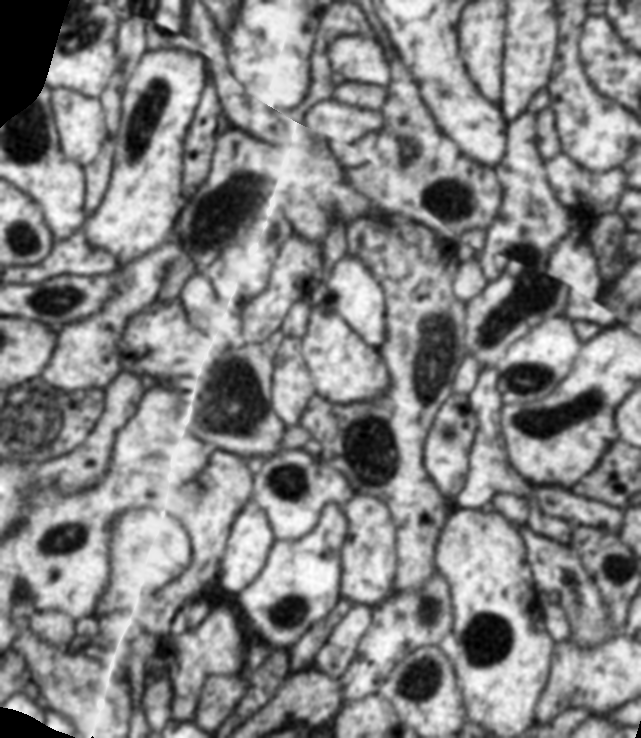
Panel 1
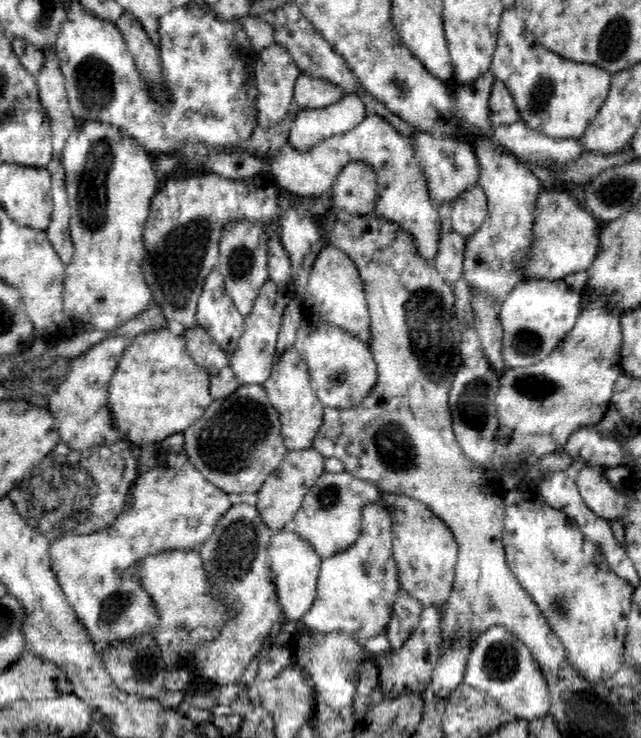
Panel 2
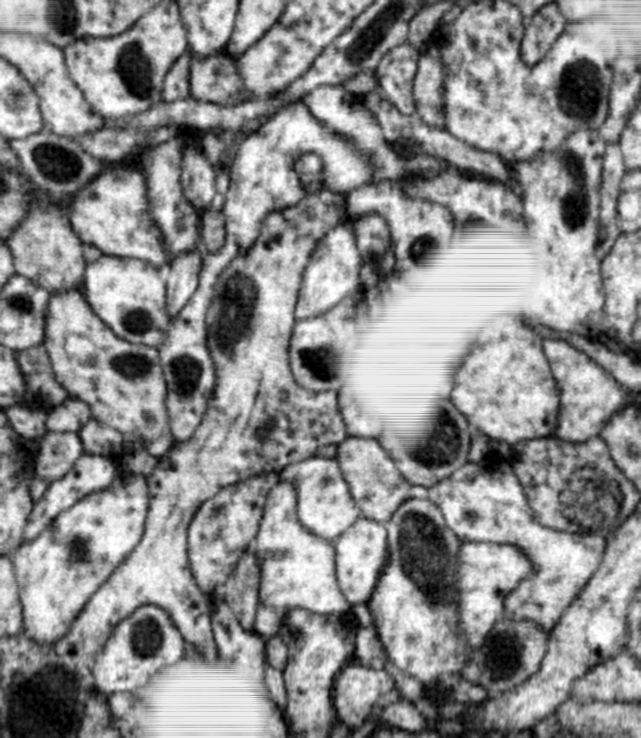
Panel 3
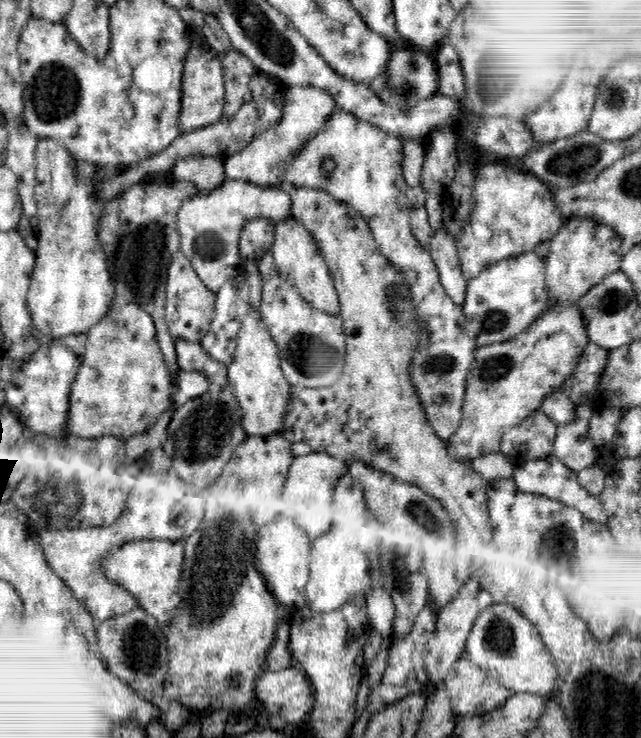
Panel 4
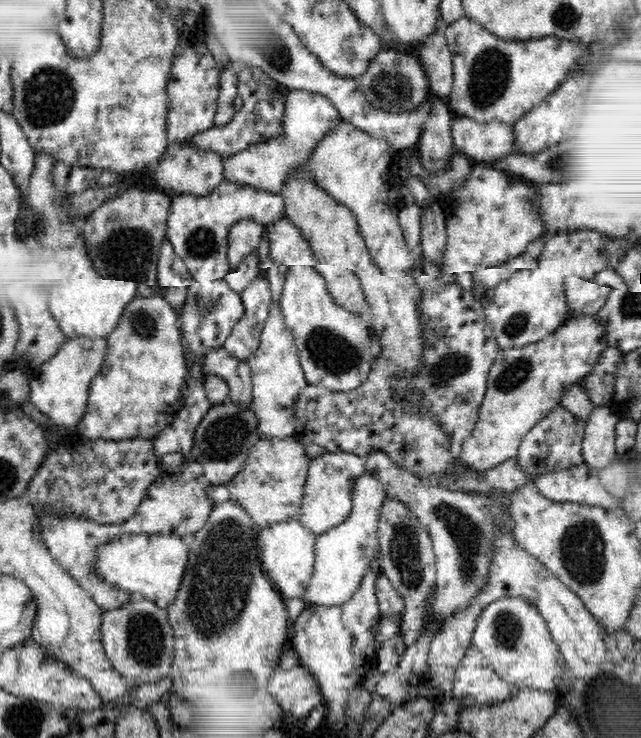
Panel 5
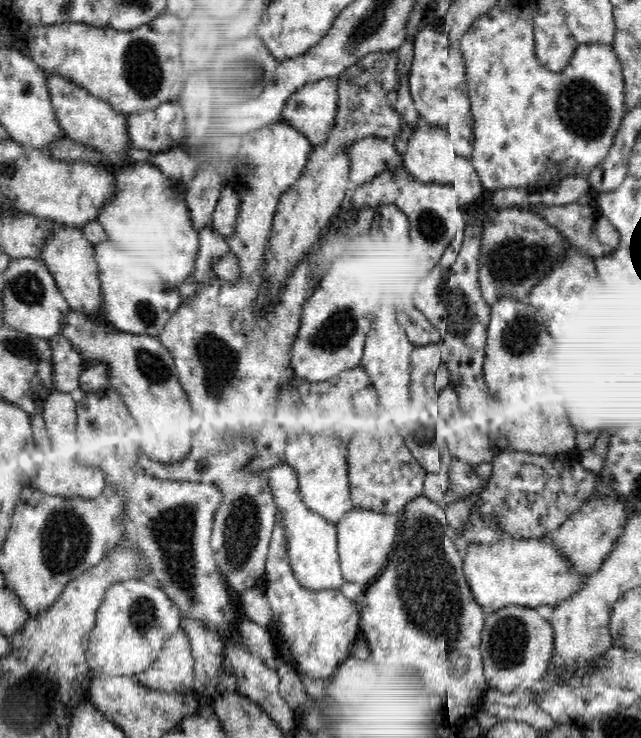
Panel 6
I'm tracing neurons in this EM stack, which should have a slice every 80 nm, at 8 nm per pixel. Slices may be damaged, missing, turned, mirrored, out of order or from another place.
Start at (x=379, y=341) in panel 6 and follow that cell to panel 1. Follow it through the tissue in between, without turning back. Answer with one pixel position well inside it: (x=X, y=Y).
(x=293, y=387)

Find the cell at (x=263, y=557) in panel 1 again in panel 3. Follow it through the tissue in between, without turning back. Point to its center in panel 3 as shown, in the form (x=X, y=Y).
(x=360, y=553)

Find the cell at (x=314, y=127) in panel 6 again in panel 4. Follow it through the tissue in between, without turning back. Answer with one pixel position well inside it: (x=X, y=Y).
(x=306, y=109)

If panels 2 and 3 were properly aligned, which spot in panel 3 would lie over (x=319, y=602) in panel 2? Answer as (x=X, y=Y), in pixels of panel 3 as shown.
(x=329, y=589)

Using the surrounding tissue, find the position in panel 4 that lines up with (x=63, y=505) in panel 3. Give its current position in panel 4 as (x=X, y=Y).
(x=570, y=503)

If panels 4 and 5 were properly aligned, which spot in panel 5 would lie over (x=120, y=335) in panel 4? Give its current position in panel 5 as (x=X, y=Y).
(x=142, y=337)

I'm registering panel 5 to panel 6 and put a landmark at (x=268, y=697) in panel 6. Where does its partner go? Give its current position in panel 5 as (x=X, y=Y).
(x=380, y=707)

